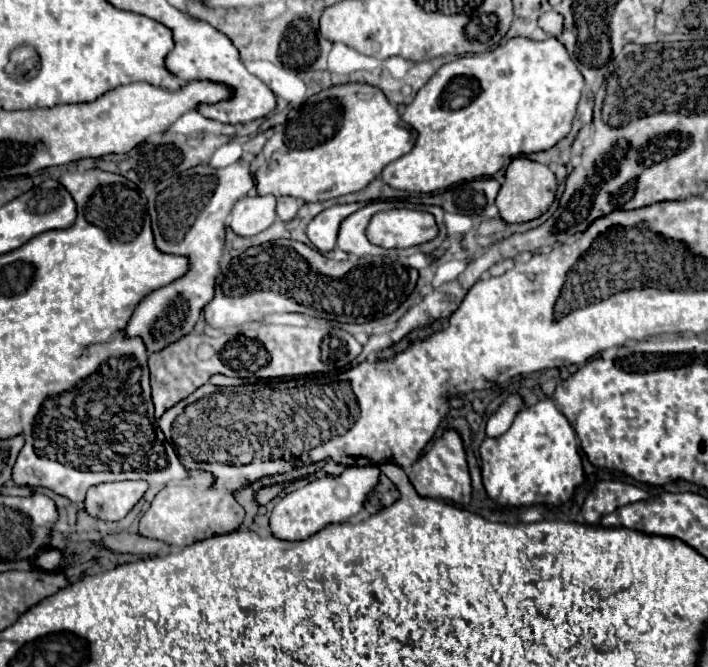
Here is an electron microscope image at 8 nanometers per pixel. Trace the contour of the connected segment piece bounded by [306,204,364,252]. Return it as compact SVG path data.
M336 204L324 212L320 212L310 224L308 224L308 238L320 252L330 252L336 248L336 236L340 230L340 224L346 216L360 210L364 204Z

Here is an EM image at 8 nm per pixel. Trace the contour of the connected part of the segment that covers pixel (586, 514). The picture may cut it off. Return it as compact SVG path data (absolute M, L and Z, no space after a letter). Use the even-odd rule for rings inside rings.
M600 480L586 496L586 502L582 506L584 524L598 526L602 516L614 512L620 506L640 502L646 498L648 498L648 492L644 492L632 484L618 480Z

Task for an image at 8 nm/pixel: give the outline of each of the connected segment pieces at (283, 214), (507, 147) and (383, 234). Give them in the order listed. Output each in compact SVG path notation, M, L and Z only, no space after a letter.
M282 196L282 198L278 198L276 214L278 214L278 218L280 218L282 222L288 222L288 220L292 220L292 218L296 216L296 212L298 212L298 206L300 206L300 202L298 202L296 198Z
M510 38L496 50L448 62L430 78L426 86L418 90L412 104L404 108L402 120L418 132L416 144L408 154L390 162L382 170L380 178L396 190L432 194L464 180L494 176L500 168L510 164L510 158L548 150L562 140L570 132L582 88L582 74L570 60L566 48L554 38L544 42Z
M390 210L378 212L368 224L366 236L382 248L410 248L430 242L438 236L438 226L432 214L420 210Z

